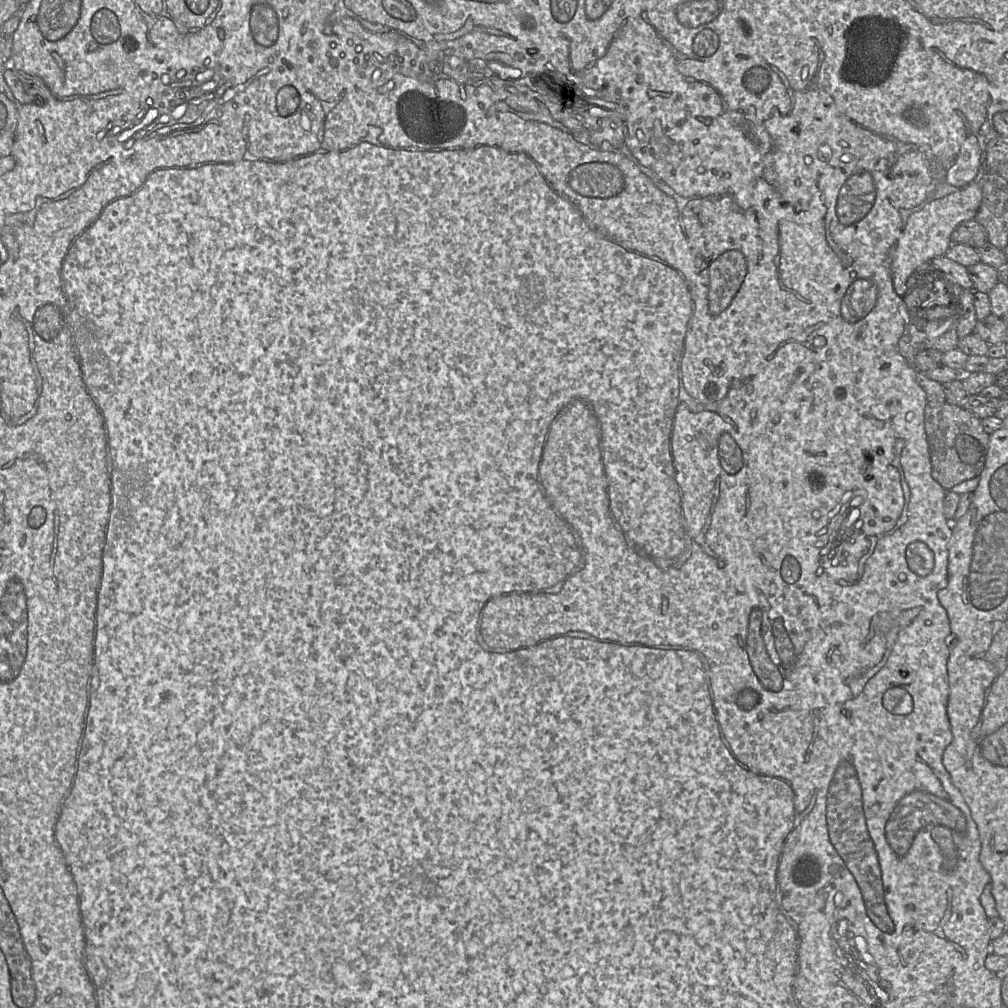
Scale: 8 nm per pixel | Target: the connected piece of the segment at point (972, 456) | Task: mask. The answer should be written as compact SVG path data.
M929 404L925 407L925 432L929 444L932 477L946 490L954 486L979 477L986 460L990 435L982 426L981 419L962 406L949 404Z

